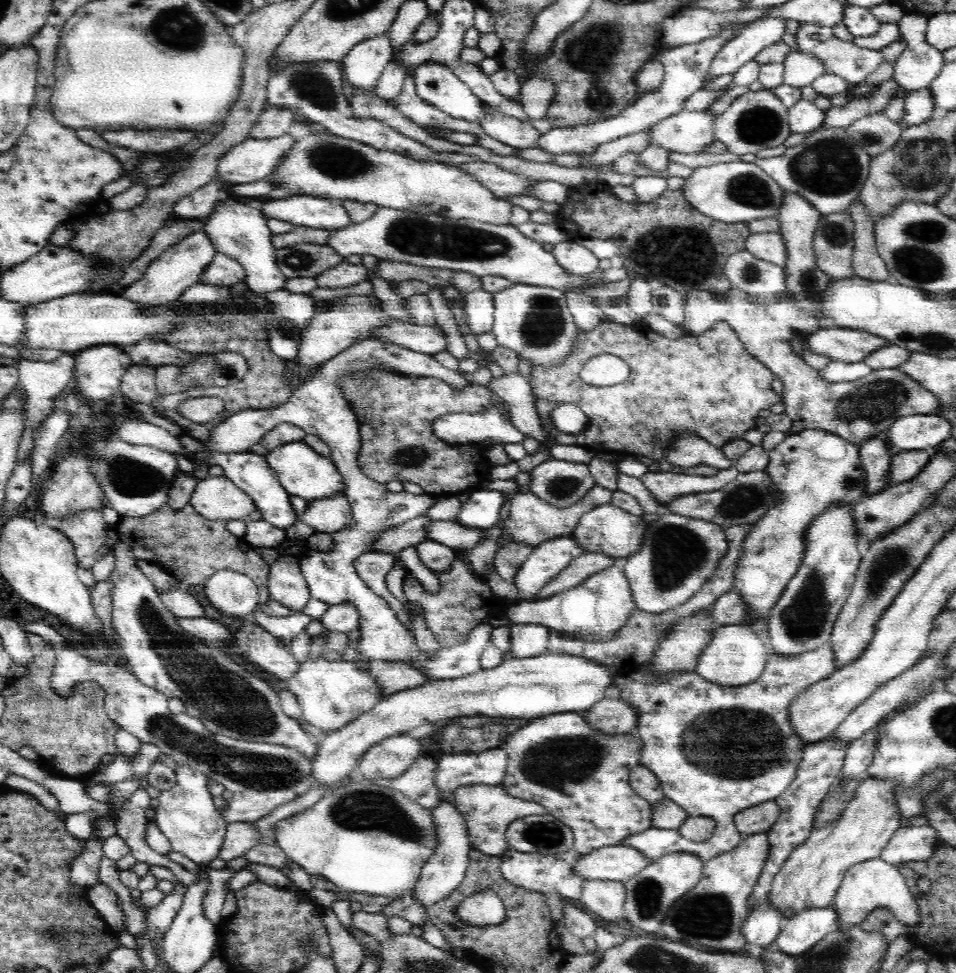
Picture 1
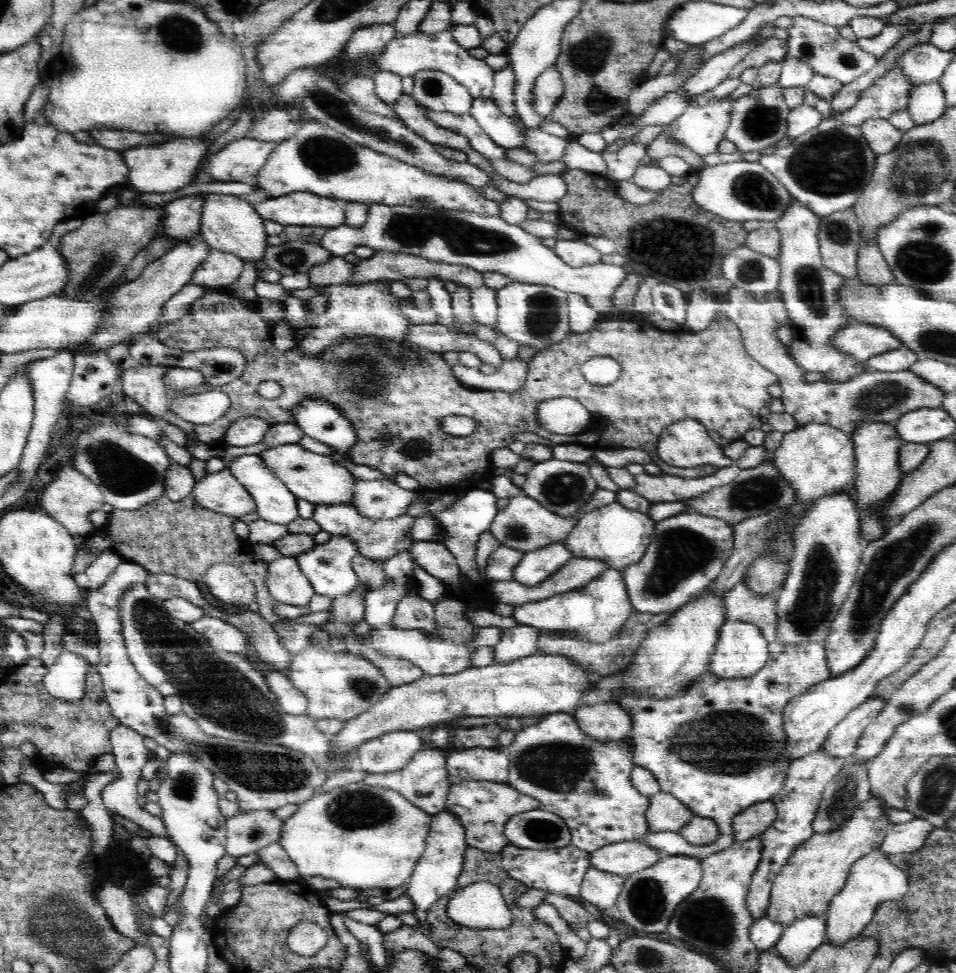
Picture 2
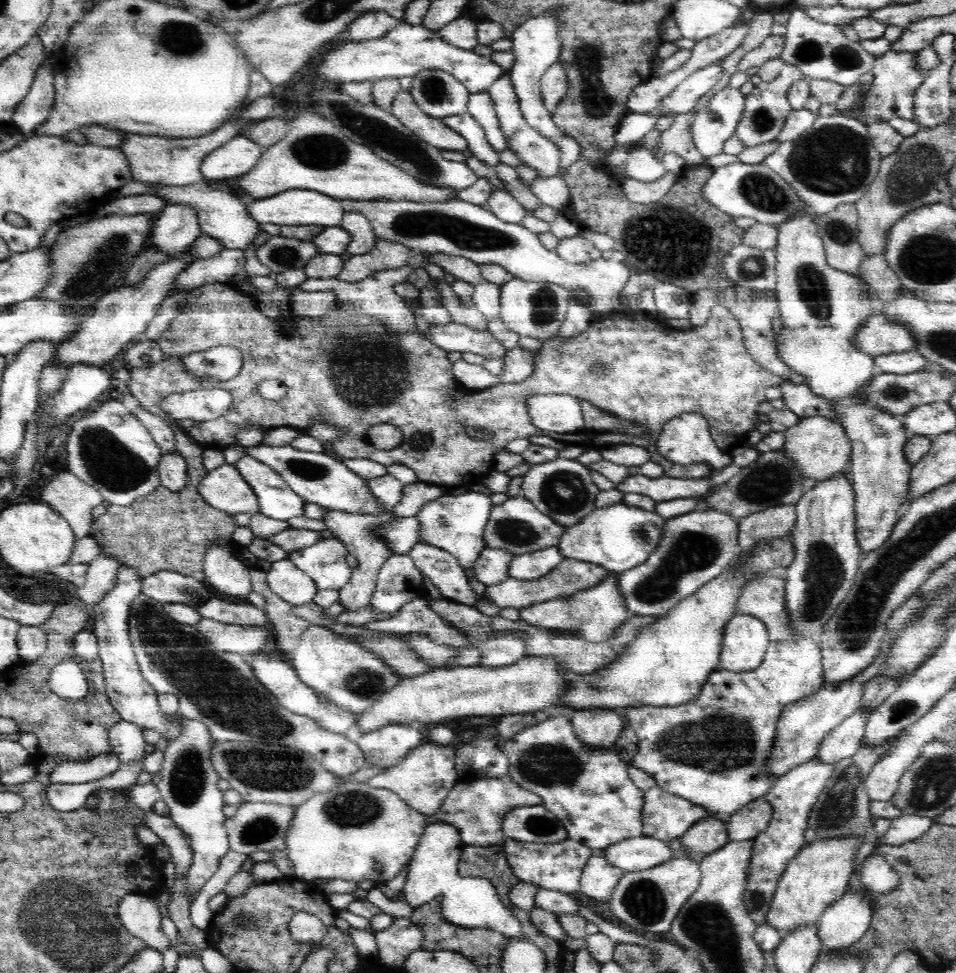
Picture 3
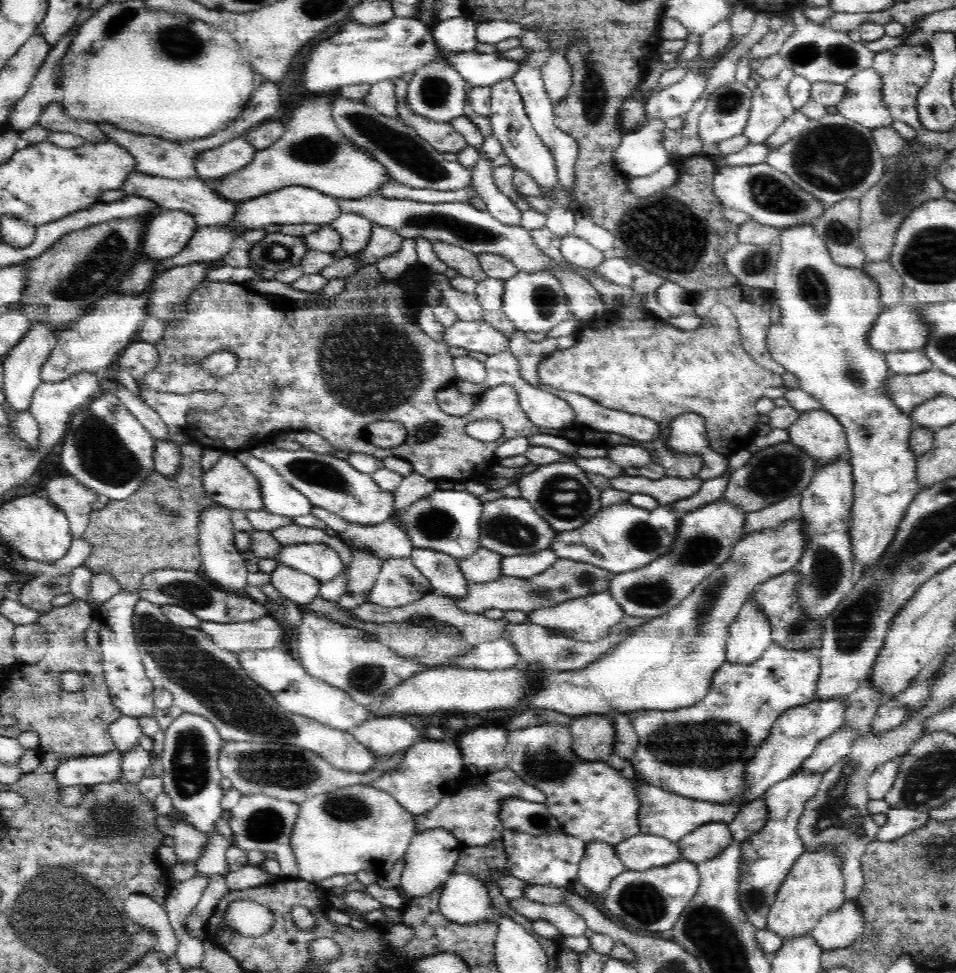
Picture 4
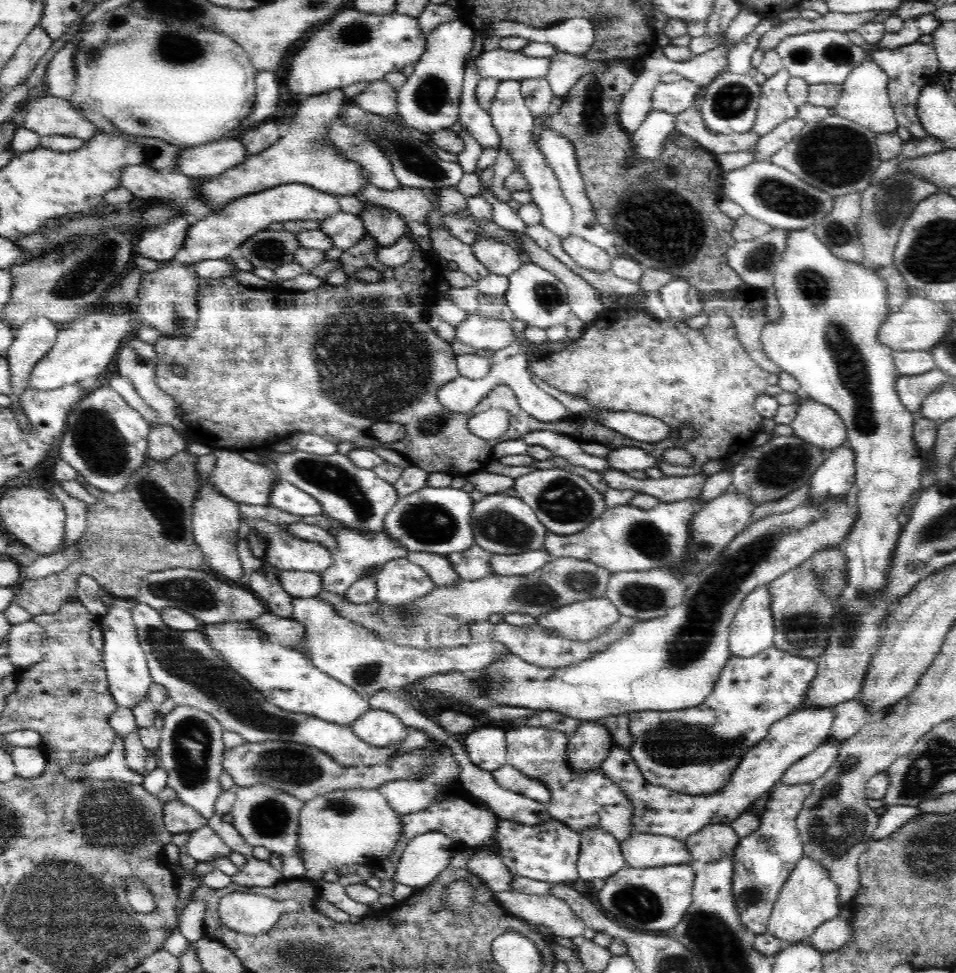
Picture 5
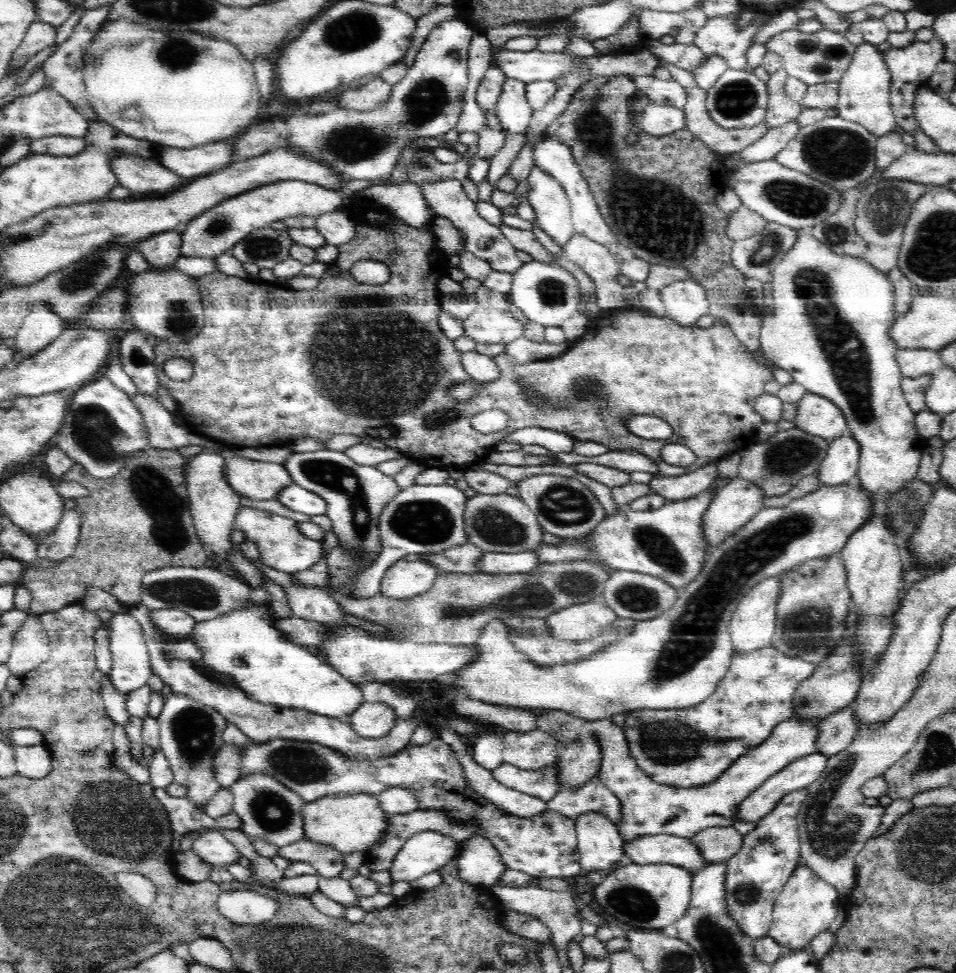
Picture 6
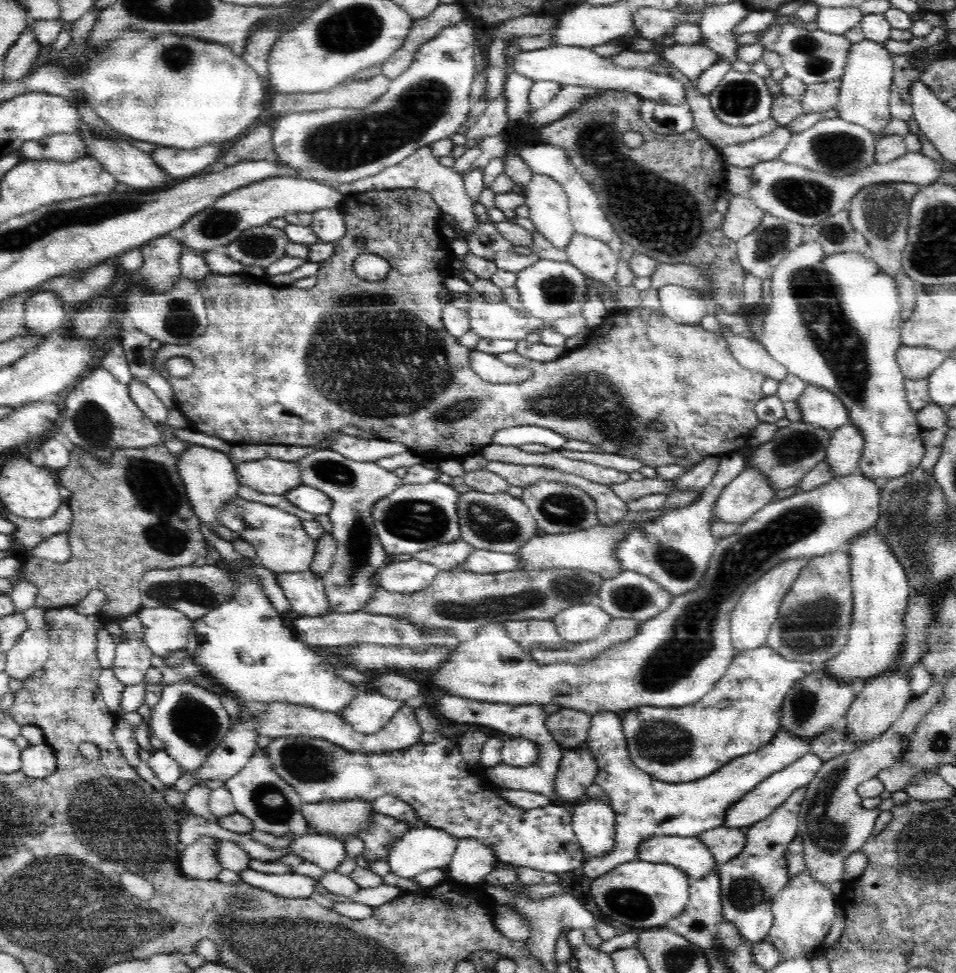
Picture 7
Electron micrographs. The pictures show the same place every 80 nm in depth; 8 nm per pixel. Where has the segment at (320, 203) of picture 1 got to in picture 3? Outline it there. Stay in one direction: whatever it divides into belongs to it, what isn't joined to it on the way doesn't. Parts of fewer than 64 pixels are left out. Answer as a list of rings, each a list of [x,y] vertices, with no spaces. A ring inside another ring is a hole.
[[[304,189],[288,190],[267,198],[256,199],[254,203],[247,206],[247,210],[260,226],[271,222],[281,227],[308,224],[321,225],[325,228],[339,226],[345,213],[344,208],[342,208],[342,199],[332,199],[332,197],[320,192]]]

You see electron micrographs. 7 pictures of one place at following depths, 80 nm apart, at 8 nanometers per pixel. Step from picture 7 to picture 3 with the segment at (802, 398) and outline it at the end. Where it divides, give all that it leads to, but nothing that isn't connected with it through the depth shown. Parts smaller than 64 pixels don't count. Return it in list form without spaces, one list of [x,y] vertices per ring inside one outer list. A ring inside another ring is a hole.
[[[810,416],[799,419],[798,424],[785,430],[783,452],[801,472],[804,484],[810,488],[816,482],[828,480],[836,474],[848,471],[851,460],[852,444],[841,423],[828,420],[823,416]]]

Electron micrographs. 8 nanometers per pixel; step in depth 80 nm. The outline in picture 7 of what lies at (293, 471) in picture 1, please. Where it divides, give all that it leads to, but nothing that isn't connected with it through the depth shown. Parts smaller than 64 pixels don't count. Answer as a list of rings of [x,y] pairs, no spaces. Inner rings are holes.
[[[314,449],[295,463],[300,471],[301,484],[321,490],[333,502],[328,516],[333,524],[331,535],[336,539],[337,551],[330,570],[322,578],[330,601],[328,609],[330,613],[361,611],[378,589],[373,584],[375,572],[382,569],[382,565],[386,566],[387,554],[377,535],[372,510],[378,500],[402,485],[402,479],[394,471],[382,468],[375,462],[358,462],[334,450]]]

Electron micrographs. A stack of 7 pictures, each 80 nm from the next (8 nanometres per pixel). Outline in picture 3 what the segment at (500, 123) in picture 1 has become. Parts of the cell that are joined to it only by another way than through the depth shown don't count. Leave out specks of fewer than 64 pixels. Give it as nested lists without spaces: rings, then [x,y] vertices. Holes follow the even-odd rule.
[[[489,91],[470,94],[467,112],[480,123],[480,126],[483,126],[488,143],[492,145],[492,150],[504,152],[508,149],[508,137],[500,127],[500,121],[498,121]]]

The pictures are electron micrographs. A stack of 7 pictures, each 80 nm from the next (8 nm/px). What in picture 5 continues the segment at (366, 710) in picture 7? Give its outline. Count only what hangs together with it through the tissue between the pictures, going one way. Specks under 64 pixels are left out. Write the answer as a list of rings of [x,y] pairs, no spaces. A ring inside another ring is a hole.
[[[372,708],[350,727],[358,738],[372,746],[402,744],[410,732],[410,728],[392,712]]]

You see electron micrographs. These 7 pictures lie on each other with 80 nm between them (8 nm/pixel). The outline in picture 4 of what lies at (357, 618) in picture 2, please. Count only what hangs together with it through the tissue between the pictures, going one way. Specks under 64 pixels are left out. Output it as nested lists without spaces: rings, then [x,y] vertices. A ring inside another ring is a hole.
[[[352,547],[349,549],[353,557],[347,570],[345,593],[369,594],[374,584],[376,584],[378,572],[380,572],[385,560],[378,555],[374,555],[374,553],[370,553],[370,551],[364,551],[364,549],[352,549]]]

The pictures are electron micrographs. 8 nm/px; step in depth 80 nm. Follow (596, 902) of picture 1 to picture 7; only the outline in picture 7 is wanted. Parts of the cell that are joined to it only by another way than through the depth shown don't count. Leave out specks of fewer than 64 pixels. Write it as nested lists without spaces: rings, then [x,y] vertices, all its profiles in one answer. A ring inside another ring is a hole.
[[[584,796],[573,810],[572,828],[582,847],[584,856],[606,856],[614,850],[616,813],[609,802],[591,800]]]

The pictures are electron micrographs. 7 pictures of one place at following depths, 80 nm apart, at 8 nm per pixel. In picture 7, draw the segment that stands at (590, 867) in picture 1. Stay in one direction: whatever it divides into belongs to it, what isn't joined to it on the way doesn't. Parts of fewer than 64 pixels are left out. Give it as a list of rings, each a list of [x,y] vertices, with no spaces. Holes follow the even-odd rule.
[[[655,836],[643,840],[637,858],[648,862],[666,863],[684,871],[691,878],[700,878],[718,871],[718,862],[697,836]]]

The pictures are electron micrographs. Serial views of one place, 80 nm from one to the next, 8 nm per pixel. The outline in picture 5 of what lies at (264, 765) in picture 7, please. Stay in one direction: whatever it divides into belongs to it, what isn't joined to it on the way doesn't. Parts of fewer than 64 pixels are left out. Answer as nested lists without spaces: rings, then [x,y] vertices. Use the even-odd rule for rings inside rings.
[[[262,784],[249,788],[234,787],[236,802],[232,807],[232,824],[250,846],[264,846],[271,852],[280,854],[283,881],[304,877],[306,867],[301,856],[296,853],[301,808],[305,801],[298,800],[285,792]]]

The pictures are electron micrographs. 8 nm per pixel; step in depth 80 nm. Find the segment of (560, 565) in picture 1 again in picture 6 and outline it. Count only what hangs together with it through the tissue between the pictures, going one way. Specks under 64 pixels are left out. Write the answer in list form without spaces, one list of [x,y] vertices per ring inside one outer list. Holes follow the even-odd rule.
[[[534,551],[483,552],[478,562],[478,572],[518,575],[531,571],[538,565],[538,555]]]

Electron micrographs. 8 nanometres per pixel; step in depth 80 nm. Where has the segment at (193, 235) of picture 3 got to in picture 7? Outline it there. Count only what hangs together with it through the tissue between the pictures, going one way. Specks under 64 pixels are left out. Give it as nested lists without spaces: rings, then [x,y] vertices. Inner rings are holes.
[[[160,236],[140,247],[143,265],[133,284],[144,289],[165,291],[171,289],[180,278],[179,260],[186,251],[183,245],[172,236]]]

